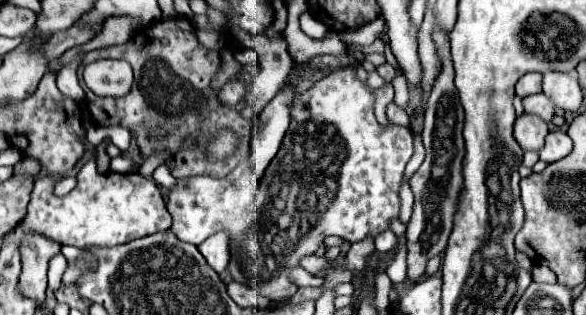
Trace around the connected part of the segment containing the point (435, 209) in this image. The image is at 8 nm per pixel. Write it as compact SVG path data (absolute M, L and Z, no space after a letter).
M443 28L433 32L433 42L437 46L437 56L441 70L435 78L431 96L425 110L425 128L423 128L423 146L427 150L423 164L411 176L409 186L415 196L413 216L407 226L407 278L417 280L425 272L425 264L431 256L441 254L447 246L447 238L453 230L453 220L457 214L459 192L463 188L463 158L465 158L465 140L463 140L463 122L465 110L459 102L457 88L453 84L455 72L451 62L449 34Z

